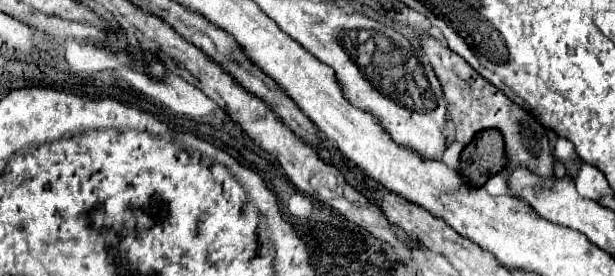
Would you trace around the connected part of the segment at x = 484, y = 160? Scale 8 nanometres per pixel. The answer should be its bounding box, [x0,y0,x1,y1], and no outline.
[460,129,506,185]

